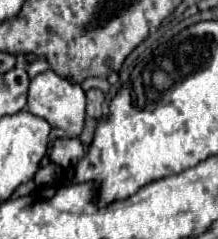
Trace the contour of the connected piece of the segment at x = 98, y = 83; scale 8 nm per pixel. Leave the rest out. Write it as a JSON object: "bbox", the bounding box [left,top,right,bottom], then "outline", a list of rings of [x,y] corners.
{"bbox":[82,78,110,94],"outline":[[[86,78],[86,80],[82,82],[82,90],[88,92],[90,88],[98,88],[98,90],[102,90],[102,92],[106,94],[108,88],[110,88],[110,84],[108,84],[106,78]]]}

